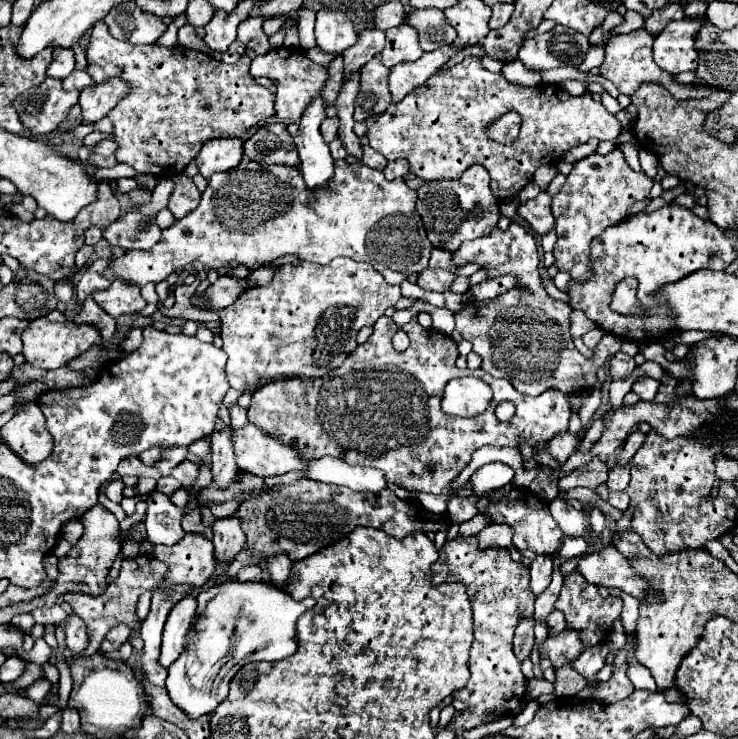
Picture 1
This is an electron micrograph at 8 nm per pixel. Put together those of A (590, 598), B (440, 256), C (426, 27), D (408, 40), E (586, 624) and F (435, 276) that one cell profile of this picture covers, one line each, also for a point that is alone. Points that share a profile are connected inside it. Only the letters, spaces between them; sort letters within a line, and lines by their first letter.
A E
B
C
D
F

